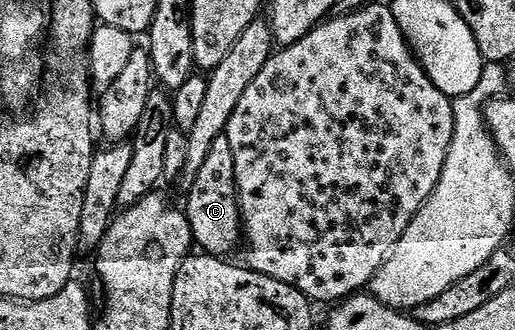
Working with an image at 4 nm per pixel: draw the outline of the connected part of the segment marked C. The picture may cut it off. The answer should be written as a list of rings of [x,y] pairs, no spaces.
[[[228,134],[215,137],[215,141],[211,141],[211,153],[207,153],[207,161],[199,165],[192,178],[189,200],[183,204],[183,210],[191,225],[194,244],[206,255],[232,256],[232,251],[237,246],[242,246],[243,228],[241,202],[237,196],[235,181],[235,153],[231,153]]]

